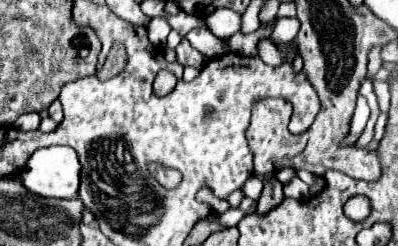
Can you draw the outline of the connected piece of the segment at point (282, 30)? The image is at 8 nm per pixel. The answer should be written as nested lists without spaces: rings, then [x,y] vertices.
[[[277,18],[267,40],[271,40],[275,46],[281,46],[281,44],[293,42],[297,32],[299,32],[299,20],[297,18]]]

